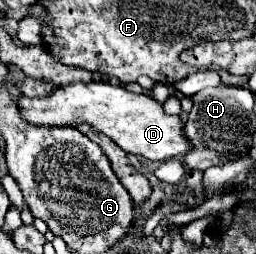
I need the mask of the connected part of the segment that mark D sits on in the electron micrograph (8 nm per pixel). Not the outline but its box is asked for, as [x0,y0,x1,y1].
[17,81,191,161]

